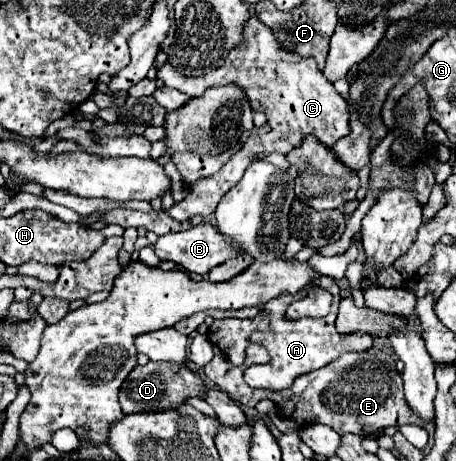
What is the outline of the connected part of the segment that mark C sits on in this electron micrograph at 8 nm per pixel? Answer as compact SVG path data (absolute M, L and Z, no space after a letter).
M250 17L246 23L246 41L238 47L232 49L228 55L224 67L218 71L212 71L204 77L184 77L178 71L166 63L158 71L158 79L162 79L168 87L174 87L182 93L190 93L192 97L204 95L206 89L216 87L216 85L238 85L254 111L262 111L270 123L270 133L266 135L250 135L250 141L244 143L244 147L232 155L232 159L212 177L202 177L194 183L194 191L186 195L186 199L180 205L174 205L168 213L176 221L190 219L194 215L210 217L218 205L218 201L228 193L244 175L248 165L256 161L258 155L266 153L288 153L302 145L304 137L314 135L322 145L328 149L334 147L334 143L350 133L350 113L346 101L336 93L336 89L326 81L322 71L316 67L314 59L302 59L302 57L292 57L284 49L280 49L278 41L274 41L274 35L256 19Z

